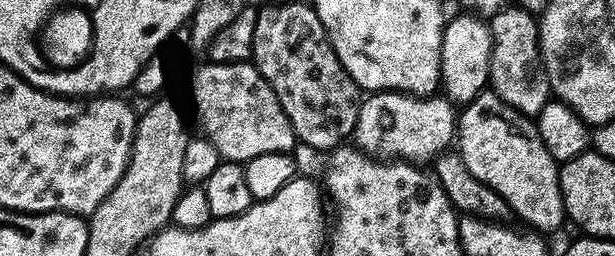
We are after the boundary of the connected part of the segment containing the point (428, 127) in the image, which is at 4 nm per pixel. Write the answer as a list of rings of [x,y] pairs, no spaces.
[[[377,91],[361,102],[355,145],[374,159],[429,163],[454,144],[457,119],[453,102],[444,95],[419,97],[396,91]]]

